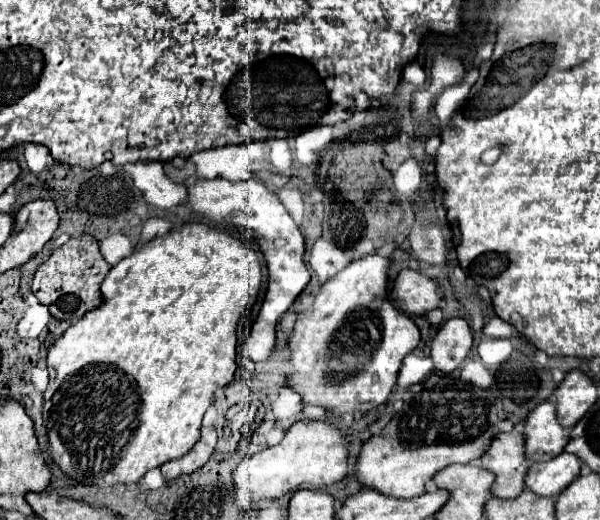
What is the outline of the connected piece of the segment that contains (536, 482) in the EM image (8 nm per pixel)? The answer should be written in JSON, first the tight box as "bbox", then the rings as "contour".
{"bbox":[524,453,580,497],"contour":[[[560,453],[550,461],[532,463],[528,467],[524,483],[526,489],[536,495],[554,497],[560,495],[578,475],[580,475],[580,459],[570,453]]]}

